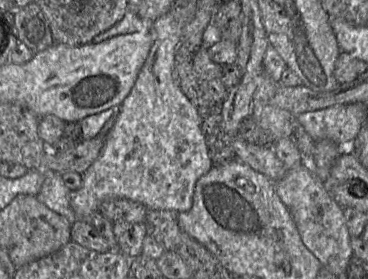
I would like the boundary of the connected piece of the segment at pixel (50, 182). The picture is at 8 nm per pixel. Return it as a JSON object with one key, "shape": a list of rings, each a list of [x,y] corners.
{"shape":[[[50,169],[45,170],[45,177],[37,199],[50,210],[65,217],[72,225],[77,217],[71,207],[71,191],[62,179],[62,173]]]}

